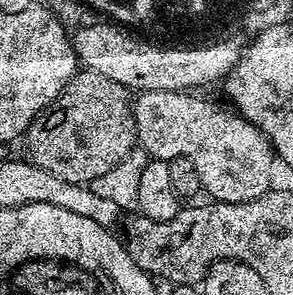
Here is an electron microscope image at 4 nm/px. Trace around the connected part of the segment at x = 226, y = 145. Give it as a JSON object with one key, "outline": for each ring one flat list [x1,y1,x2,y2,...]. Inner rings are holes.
{"outline":[[191,91,141,92,134,100,136,139,151,159,190,158,198,170,201,189,209,192,213,201,222,204,250,202,269,191,272,160,274,164,272,145,249,120,224,108]]}

